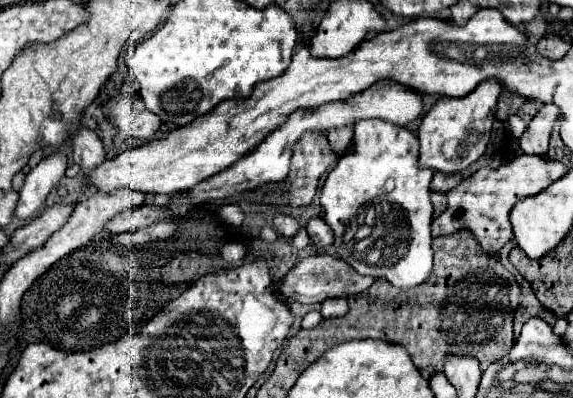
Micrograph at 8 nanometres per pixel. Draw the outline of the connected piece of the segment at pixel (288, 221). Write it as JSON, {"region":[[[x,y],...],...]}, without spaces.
{"region":[[[277,215],[275,217],[275,231],[287,239],[293,239],[299,233],[299,223],[291,215]]]}

